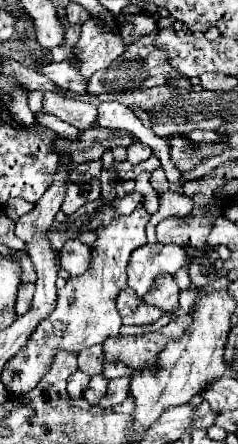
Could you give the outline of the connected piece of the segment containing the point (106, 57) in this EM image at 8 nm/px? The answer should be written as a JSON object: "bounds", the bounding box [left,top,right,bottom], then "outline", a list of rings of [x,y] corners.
{"bounds":[73,16,127,78],"outline":[[[117,16],[117,28],[119,30],[99,30],[97,22],[93,18],[83,22],[83,32],[77,42],[77,52],[73,58],[81,62],[81,74],[85,78],[91,78],[93,72],[107,68],[113,60],[117,60],[125,50],[127,44],[121,36],[123,22]]]}

